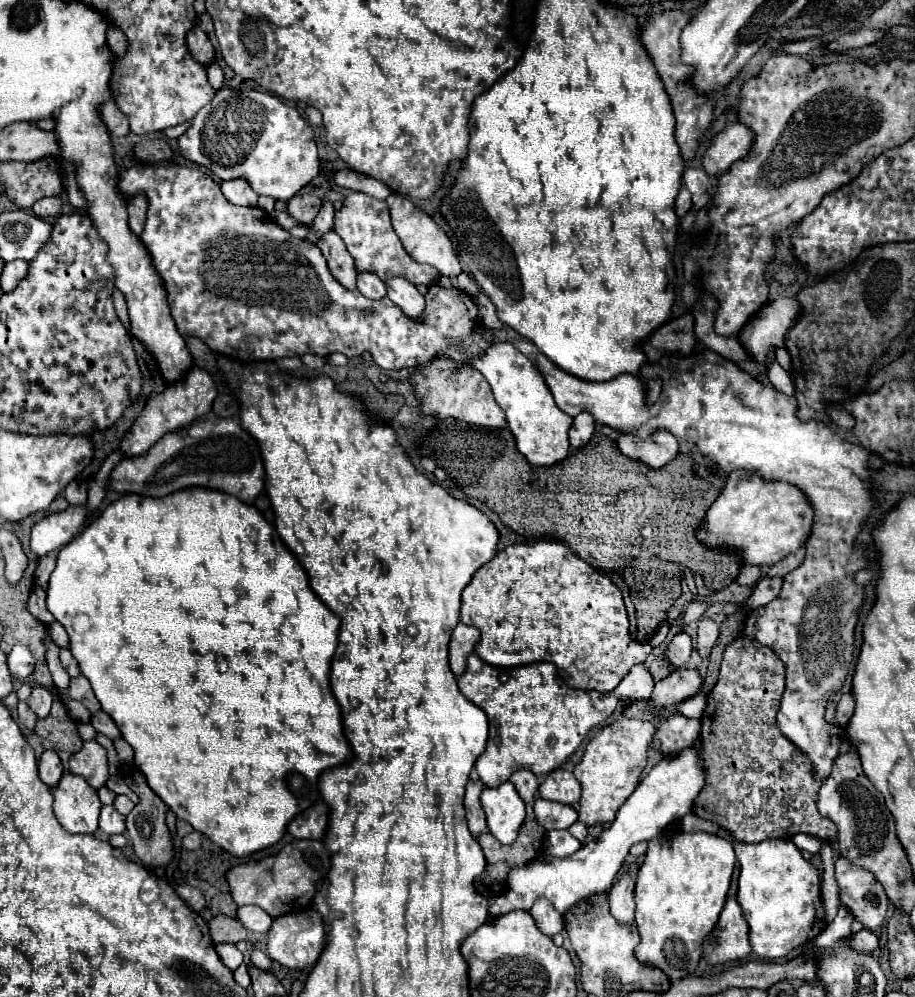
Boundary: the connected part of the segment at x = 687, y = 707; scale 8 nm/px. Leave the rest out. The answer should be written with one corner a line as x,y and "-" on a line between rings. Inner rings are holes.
699,693
696,696
679,703
678,712
688,718
701,719
707,704
707,697

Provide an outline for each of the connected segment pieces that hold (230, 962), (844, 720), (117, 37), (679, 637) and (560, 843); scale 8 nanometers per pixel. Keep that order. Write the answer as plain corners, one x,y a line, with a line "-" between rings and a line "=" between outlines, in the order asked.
222,942
222,944
216,944
216,952
220,956
220,960
230,968
230,970
236,970
240,964
242,964
242,952
230,944
230,942
=
844,694
838,702
838,708
836,708
836,720
840,726
848,724
848,720
852,718
854,714
854,696
852,694
=
110,28
106,30
106,44
110,46
110,50
118,56
122,56
122,52
126,52
126,36
122,36
122,32
118,32
118,28
=
678,632
668,642
664,660
670,668
678,668
678,666
684,666
688,662
690,654
692,654
692,638
686,632
=
550,830
546,834
546,854
550,856
570,856
582,844
568,830

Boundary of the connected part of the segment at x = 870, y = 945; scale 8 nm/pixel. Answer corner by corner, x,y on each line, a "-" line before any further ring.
860,930
856,936
854,936
854,940
852,940
852,946
858,950
858,952
874,952
876,948
878,948
878,938
876,938
876,934
874,932
870,932
870,930

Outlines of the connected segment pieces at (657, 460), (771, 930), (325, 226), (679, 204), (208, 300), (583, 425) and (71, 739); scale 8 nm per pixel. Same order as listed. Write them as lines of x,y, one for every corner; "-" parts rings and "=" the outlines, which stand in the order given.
664,428
656,430
646,438
620,432
616,436
616,446
624,456
642,460
652,468
662,468
664,464
674,460
678,454
678,440
=
766,840
762,844
734,844
740,862
738,902
750,926
750,946
762,960
788,956
794,948
812,942
824,928
820,898
820,872
802,858
790,840
=
324,202
322,208
320,208
320,212
318,212
318,216
314,218
314,222
308,224
306,228
312,230
312,232
320,238
322,234
326,234
326,232
332,228
332,220
334,220
334,208
332,208
332,202
=
682,186
680,194
678,194
678,200
676,200
676,214
678,214
680,218
684,218
684,216
688,214
690,206
692,206
692,200
690,200
690,192
688,192
688,188
686,188
686,186
=
134,164
126,170
122,170
118,174
118,186
120,194
124,198
132,198
134,194
146,194
148,198
148,218
146,218
146,226
144,226
144,232
140,234
140,240
142,244
146,246
150,258
152,258
152,264
156,268
156,272
160,274
160,278
164,280
164,288
168,290
168,306
170,306
170,312
172,312
172,318
176,322
176,328
182,336
196,336
200,338
212,352
216,354
222,354
222,356
230,356
234,360
278,360
278,358
288,358
288,356
304,356
304,354
316,354
316,356
330,356
334,352
344,352
348,358
354,358
354,356
360,356
362,352
370,352
374,362
384,368
384,370
402,370
402,368
414,368
418,364
426,364
430,362
436,354
444,352
450,344
454,342
460,342
464,340
468,334
476,332
478,330
478,308
474,304
474,300
458,290
458,288
444,288
440,284
432,284
426,292
426,316
424,316
424,322
414,322
414,320
406,320
406,316
402,316
402,310
390,302
388,298
384,300
366,300
358,290
346,290
342,284
338,284
328,266
326,266
326,260
320,252
320,248
316,244
312,244
308,238
300,240
300,238
292,238
284,228
280,228
270,216
264,216
266,212
262,212
260,208
244,208
244,206
234,206
230,204
222,190
220,190
220,184
204,174
202,170
198,168
188,168
188,166
178,166
178,164
156,164
152,168
152,164
=
588,412
578,414
578,416
574,418
572,428
570,428
570,446
572,446
574,450
586,446
588,440
592,438
594,430
596,430
596,420
594,420
=
54,700
52,710
46,718
36,722
34,732
46,740
50,740
56,748
66,750
70,754
82,748
82,738
76,730
76,722
68,716
66,706
60,700

